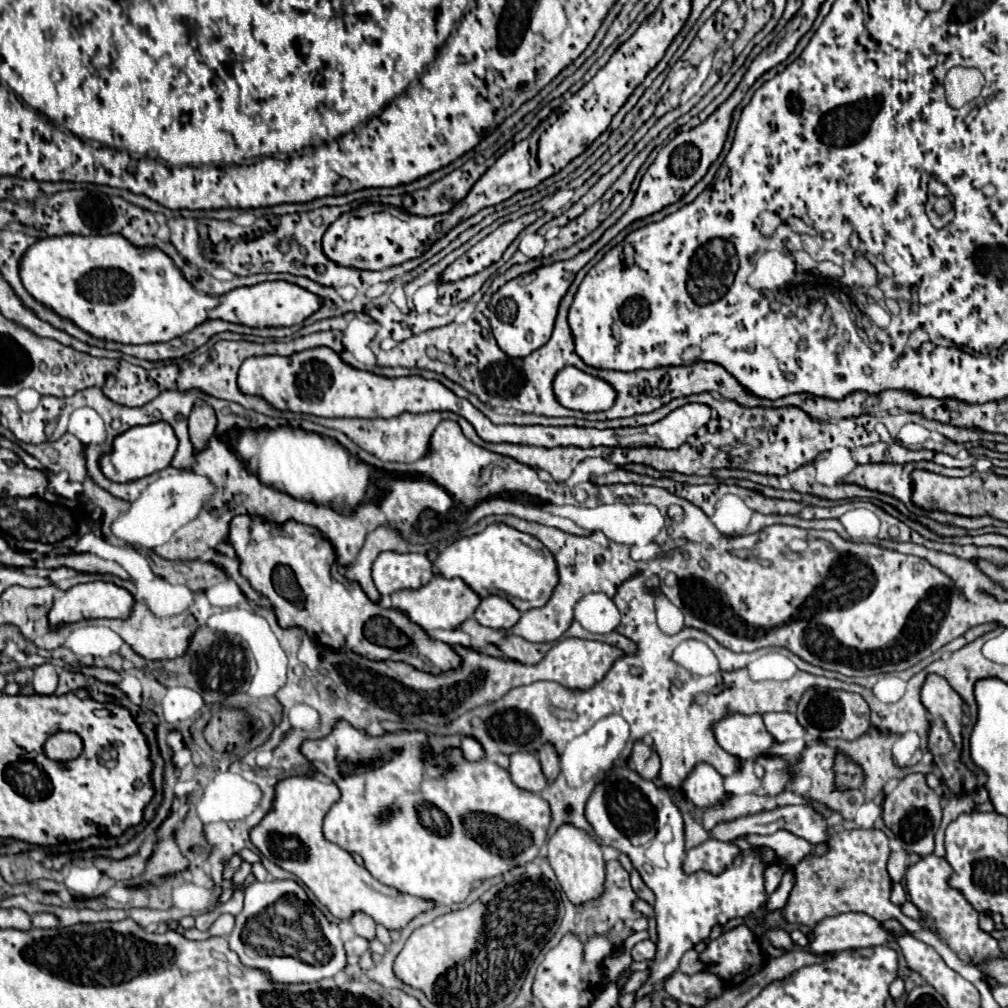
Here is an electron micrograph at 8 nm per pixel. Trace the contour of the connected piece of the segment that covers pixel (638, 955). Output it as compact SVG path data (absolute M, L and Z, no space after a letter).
M650 939L640 941L632 949L632 959L634 961L650 961L654 957L654 951L656 951L656 945Z

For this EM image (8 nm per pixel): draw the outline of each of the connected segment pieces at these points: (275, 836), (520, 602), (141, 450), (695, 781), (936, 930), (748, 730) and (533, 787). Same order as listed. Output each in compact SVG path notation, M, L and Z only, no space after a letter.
M290 777L280 781L276 785L274 809L252 829L250 839L266 859L284 871L294 873L336 919L348 921L356 911L362 911L388 931L402 931L414 917L434 909L436 903L430 899L408 897L382 885L366 871L366 867L360 867L348 851L324 837L324 817L338 799L340 791L332 781L318 777Z
M504 523L488 525L482 533L448 545L438 553L436 567L444 577L460 577L480 597L506 597L520 613L544 607L558 585L554 555L536 537L520 533Z
M156 421L150 425L132 427L126 433L118 435L114 439L112 451L100 461L100 467L110 481L130 483L130 481L142 479L146 475L152 475L160 469L166 469L172 463L176 449L178 449L178 439L176 439L174 429L164 421Z
M700 763L684 781L684 793L686 799L690 803L694 803L696 807L718 807L726 801L726 791L724 791L724 783L722 783L722 775L706 765Z
M934 853L922 857L918 863L908 867L906 873L906 885L912 903L922 911L926 917L928 927L932 933L944 941L962 961L966 963L976 963L984 961L988 957L1004 957L998 941L990 937L990 933L984 933L978 929L978 911L972 909L972 905L958 893L948 887L948 875L952 873L952 867L944 857L936 857Z
M728 715L716 723L714 735L722 749L742 761L758 761L758 757L776 745L776 739L766 731L760 715Z
M516 753L510 757L510 777L512 783L524 791L540 793L548 783L542 775L538 757L534 753Z

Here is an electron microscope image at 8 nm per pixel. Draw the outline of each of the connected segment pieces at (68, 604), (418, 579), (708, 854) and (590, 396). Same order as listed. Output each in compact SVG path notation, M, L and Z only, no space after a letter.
M106 581L80 583L68 591L62 591L54 599L54 605L48 615L48 625L50 625L50 629L58 629L64 625L78 623L82 619L116 619L116 617L124 619L124 617L128 617L128 611L132 609L132 605L134 605L134 597L126 589L116 587L114 583L106 583Z
M384 551L378 555L372 567L372 579L376 589L382 595L392 595L402 589L420 589L430 579L432 563L426 555L420 553L390 553Z
M708 839L702 845L690 849L684 859L684 873L690 875L694 871L708 871L712 875L720 875L728 867L732 867L734 859L740 855L740 847L732 841Z
M564 367L558 371L554 379L554 395L560 405L582 413L606 411L616 397L608 383L582 373L576 367Z

